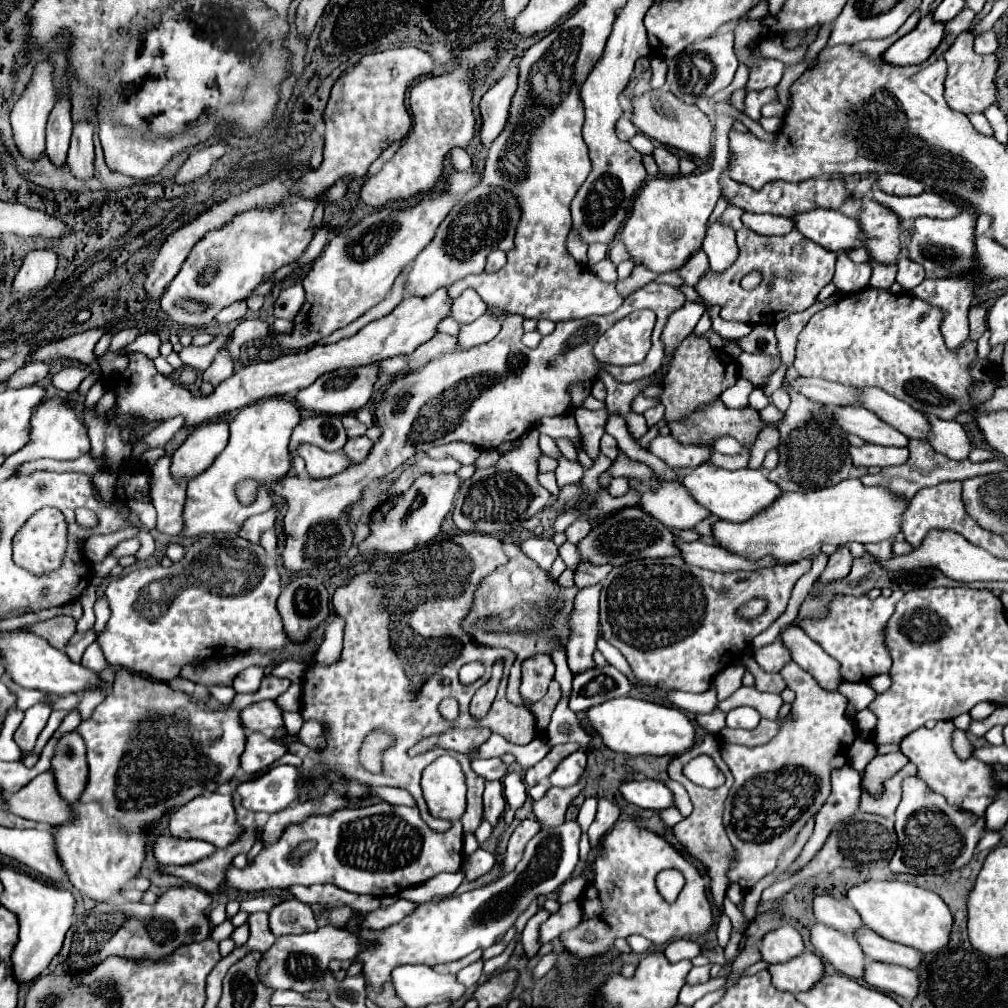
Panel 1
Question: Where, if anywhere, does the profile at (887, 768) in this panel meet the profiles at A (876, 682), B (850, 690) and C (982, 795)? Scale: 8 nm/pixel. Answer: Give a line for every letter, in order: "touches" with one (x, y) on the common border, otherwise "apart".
A: apart
B: apart
C: touches (905, 755)

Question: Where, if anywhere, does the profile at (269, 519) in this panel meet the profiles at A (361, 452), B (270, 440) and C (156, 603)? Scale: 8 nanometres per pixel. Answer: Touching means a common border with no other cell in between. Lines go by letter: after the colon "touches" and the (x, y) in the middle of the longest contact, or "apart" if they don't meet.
A: apart
B: touches (253, 515)
C: touches (247, 539)

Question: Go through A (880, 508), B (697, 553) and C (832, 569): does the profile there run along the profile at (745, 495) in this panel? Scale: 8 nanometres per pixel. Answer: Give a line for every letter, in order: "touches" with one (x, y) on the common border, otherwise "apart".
A: touches (754, 514)
B: apart
C: apart

